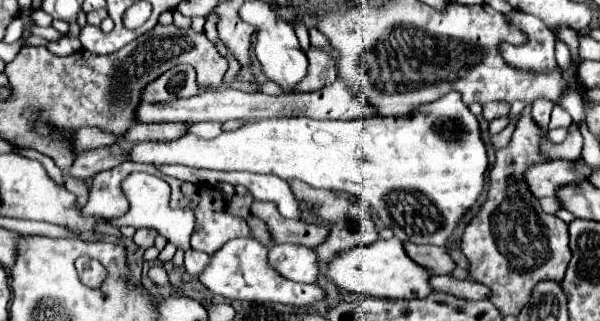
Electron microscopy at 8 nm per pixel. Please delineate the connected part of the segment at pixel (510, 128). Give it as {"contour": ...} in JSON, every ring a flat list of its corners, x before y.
{"contour":[[515,117,503,131,499,131,497,135,493,135,493,145,495,145,495,149,503,149,503,147,509,145,509,139,511,139,511,135,513,135,513,131,515,131,515,123,517,123,517,117]]}

